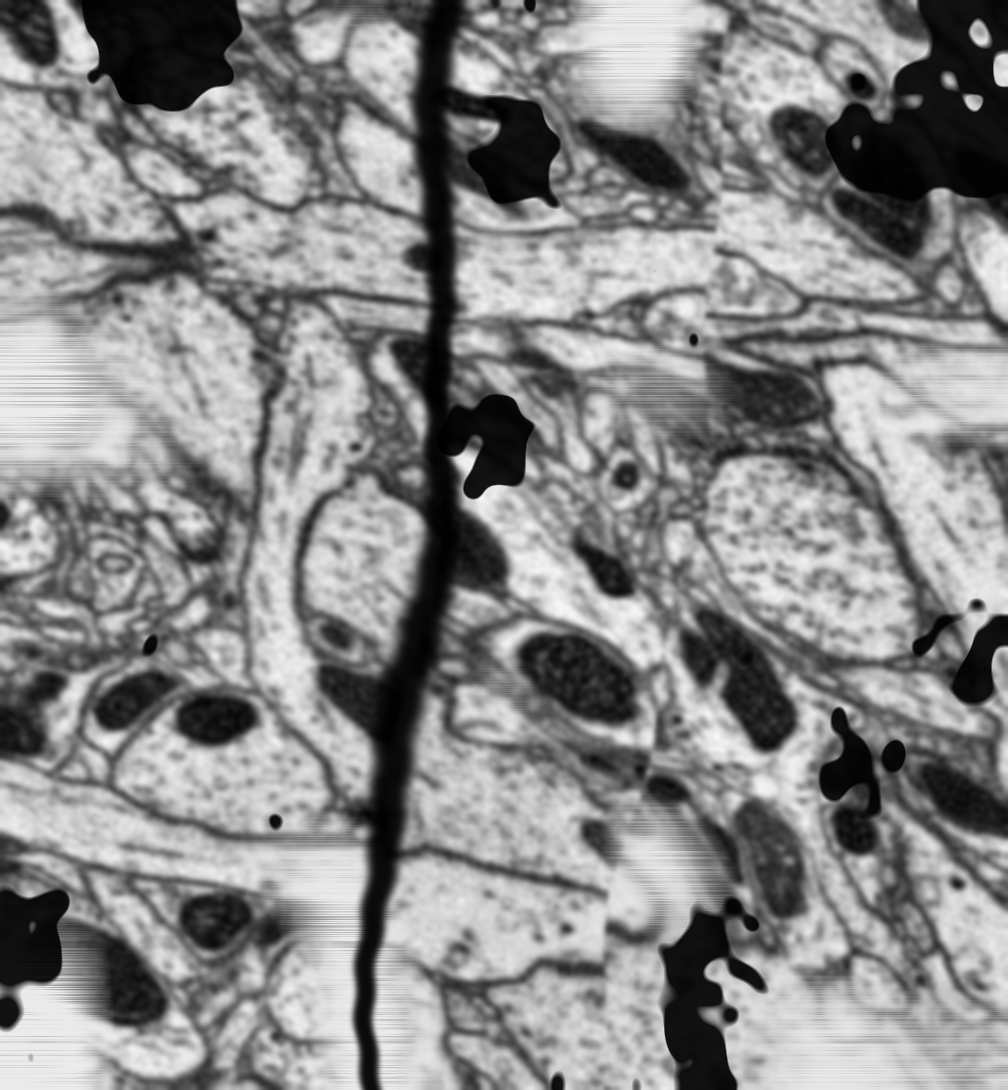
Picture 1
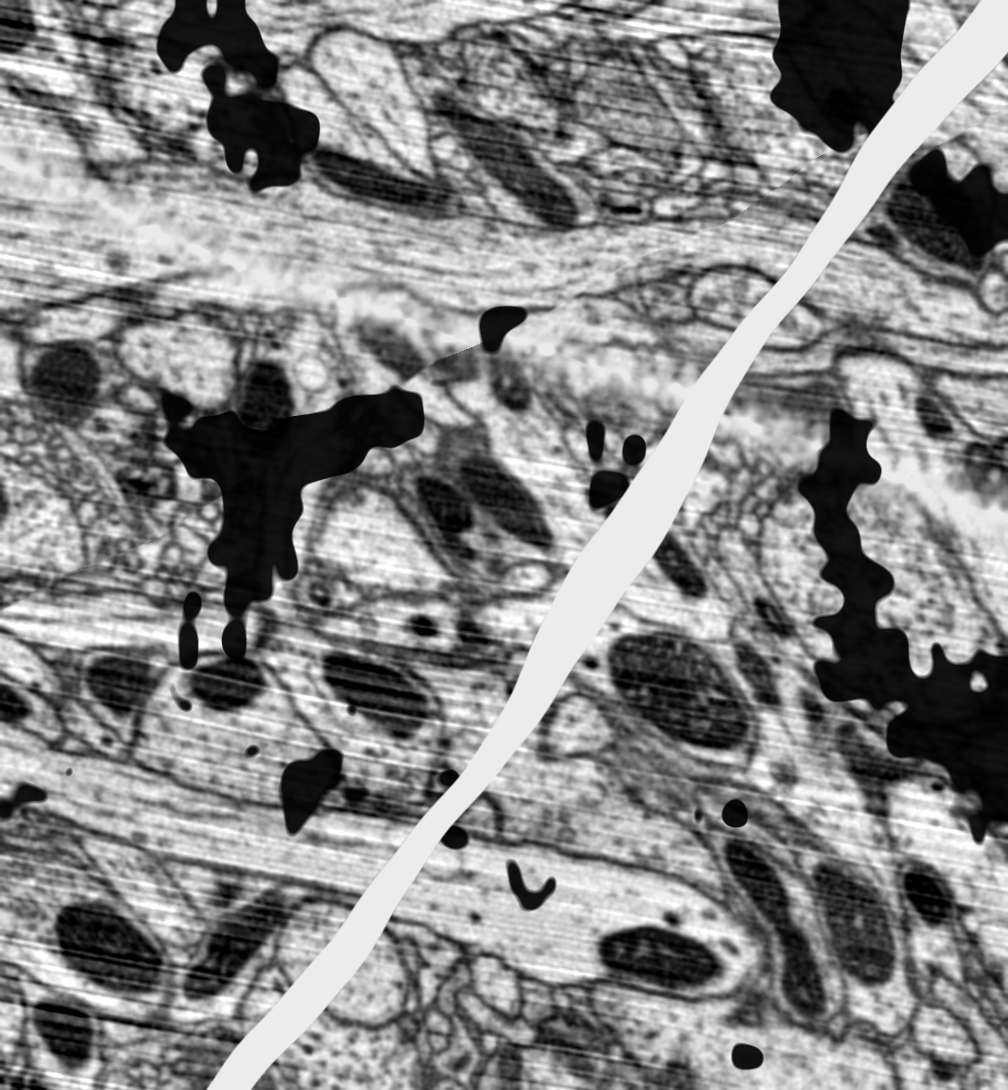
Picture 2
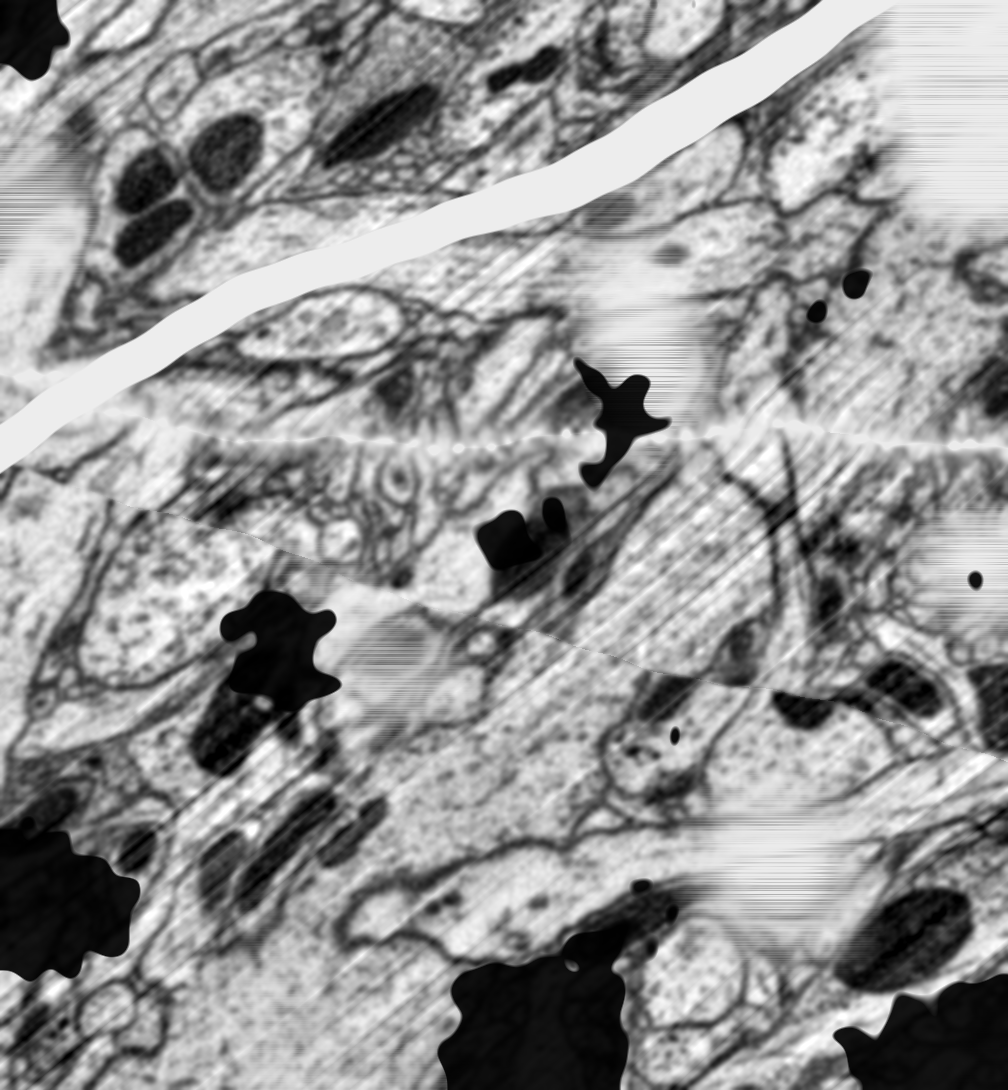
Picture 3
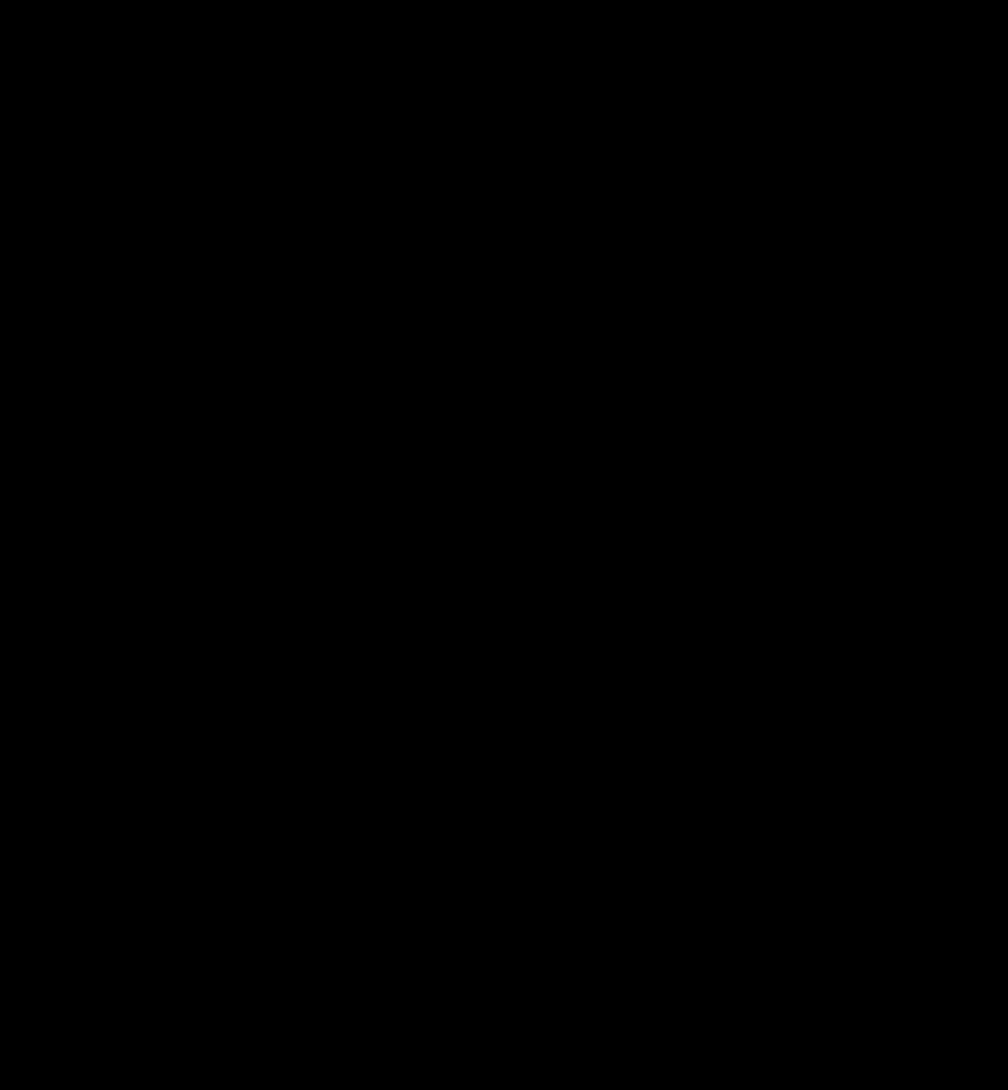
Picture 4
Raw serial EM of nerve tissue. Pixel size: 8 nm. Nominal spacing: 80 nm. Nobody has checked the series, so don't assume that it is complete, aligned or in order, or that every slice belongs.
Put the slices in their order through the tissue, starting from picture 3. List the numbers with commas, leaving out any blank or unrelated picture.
3, 1, 2

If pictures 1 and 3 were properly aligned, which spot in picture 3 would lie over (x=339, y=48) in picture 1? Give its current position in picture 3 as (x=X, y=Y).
(x=716, y=8)

